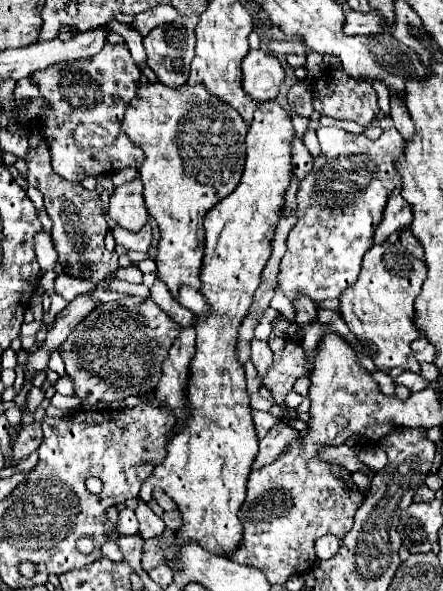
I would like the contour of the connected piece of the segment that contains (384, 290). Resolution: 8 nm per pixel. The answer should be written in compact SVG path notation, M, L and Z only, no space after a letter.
M383 242L383 244L375 244L367 256L363 256L363 268L359 274L359 280L347 288L347 292L343 292L343 296L339 296L339 308L337 312L341 314L341 318L347 322L349 330L361 340L361 342L371 342L377 346L377 354L373 356L373 362L381 368L381 370L389 370L389 368L403 368L403 370L411 370L411 372L419 372L419 362L415 360L413 352L411 352L411 342L419 338L419 330L413 324L413 302L421 292L423 280L427 278L427 266L417 260L409 250L405 250L399 242Z

